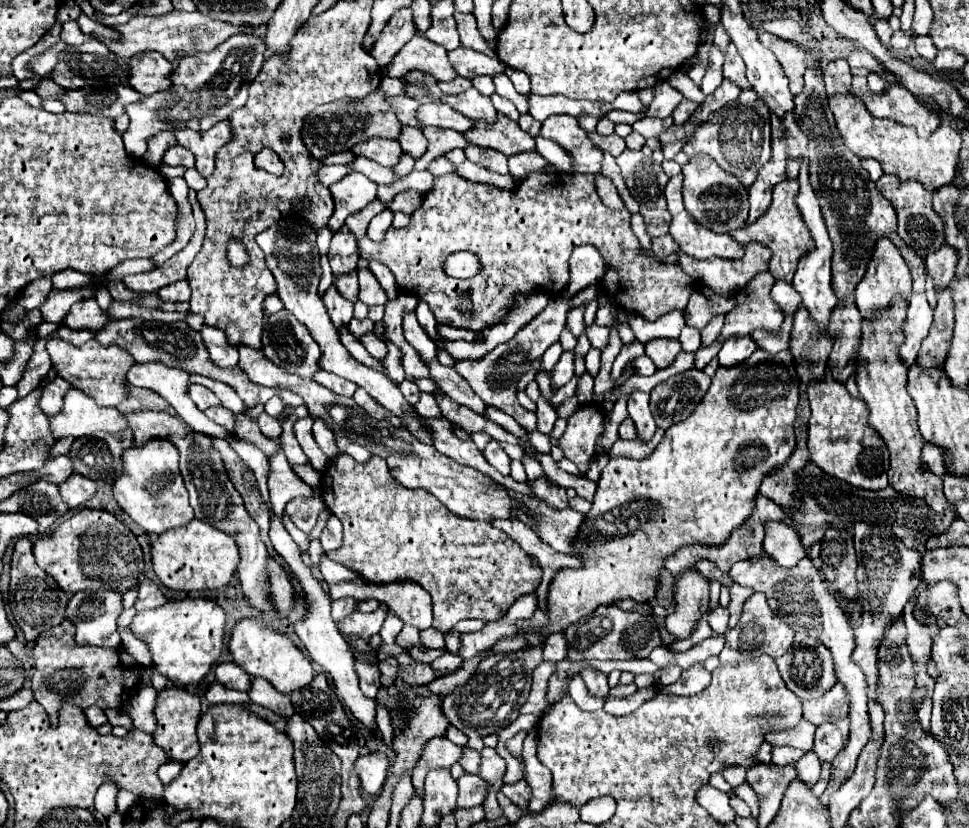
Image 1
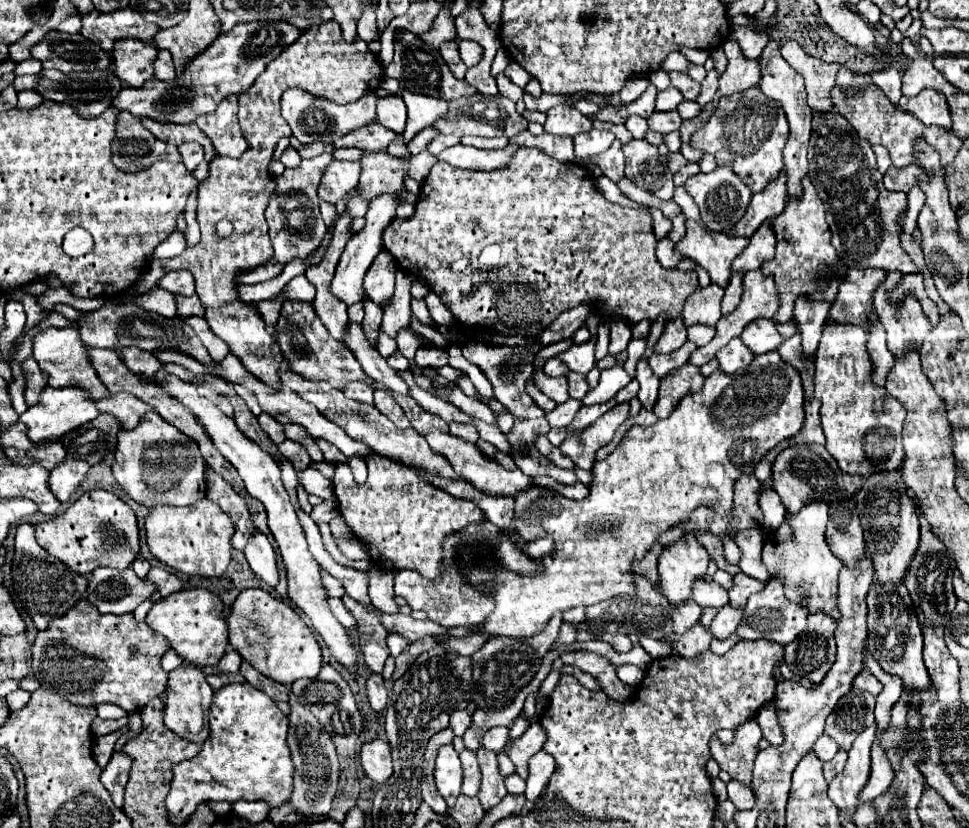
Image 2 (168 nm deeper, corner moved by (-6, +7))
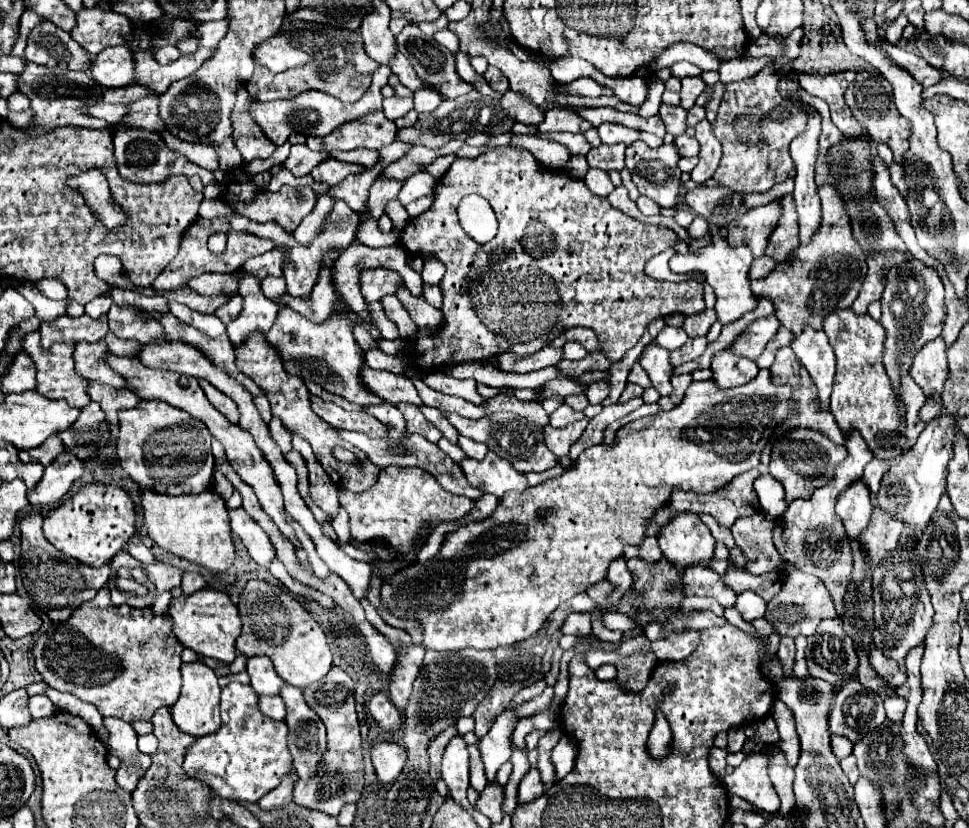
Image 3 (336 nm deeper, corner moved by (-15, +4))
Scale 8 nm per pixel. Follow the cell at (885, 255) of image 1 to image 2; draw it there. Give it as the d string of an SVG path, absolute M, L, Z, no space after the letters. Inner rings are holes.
M887 271L885 283L875 291L873 295L873 307L883 321L883 327L887 331L887 347L893 353L895 359L905 357L907 349L913 347L915 351L921 347L927 333L933 329L927 321L919 301L913 295L907 295L903 299L903 309L895 311L895 307L887 299L887 291L893 289L901 281L901 273Z

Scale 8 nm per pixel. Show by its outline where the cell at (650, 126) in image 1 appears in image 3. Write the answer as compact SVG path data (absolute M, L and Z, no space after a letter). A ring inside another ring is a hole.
M660 106L660 116L666 124L666 132L672 136L680 136L686 132L686 110L680 106Z

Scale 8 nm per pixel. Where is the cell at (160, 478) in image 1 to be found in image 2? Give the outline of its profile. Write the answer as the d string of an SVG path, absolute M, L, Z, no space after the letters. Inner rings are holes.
M145 413L131 431L121 429L115 445L113 475L127 495L145 505L191 505L205 497L205 461L193 439L167 423L159 413Z

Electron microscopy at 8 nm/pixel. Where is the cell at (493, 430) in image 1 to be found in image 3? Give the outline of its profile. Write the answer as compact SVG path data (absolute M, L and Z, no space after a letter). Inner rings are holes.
M586 418L580 420L580 422L574 422L566 428L552 428L552 426L544 426L544 440L546 440L546 446L556 454L556 456L568 456L568 450L570 450L570 444L576 442L582 432L584 432L584 426L586 426Z

